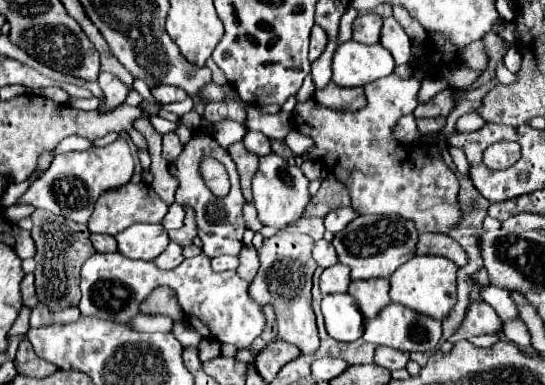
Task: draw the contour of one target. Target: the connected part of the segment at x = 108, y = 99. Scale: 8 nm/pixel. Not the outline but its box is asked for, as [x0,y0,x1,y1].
[99,73,129,113]

